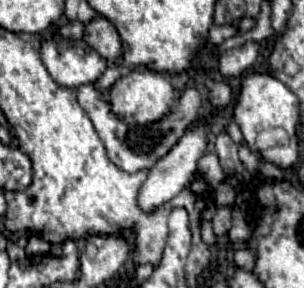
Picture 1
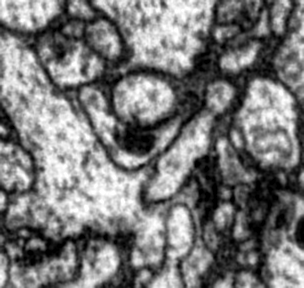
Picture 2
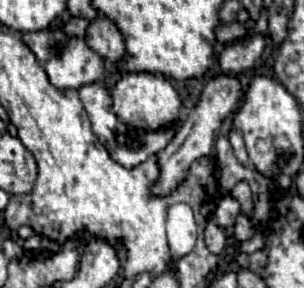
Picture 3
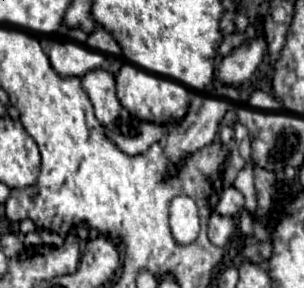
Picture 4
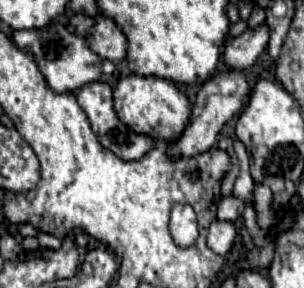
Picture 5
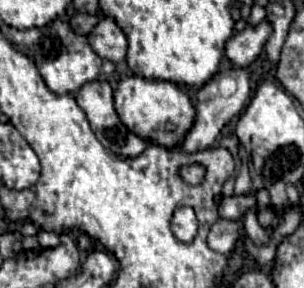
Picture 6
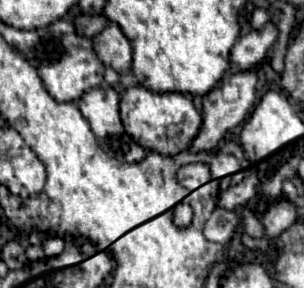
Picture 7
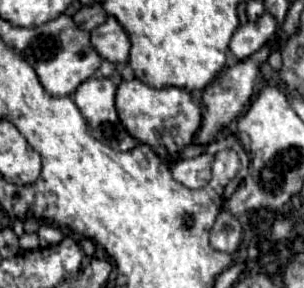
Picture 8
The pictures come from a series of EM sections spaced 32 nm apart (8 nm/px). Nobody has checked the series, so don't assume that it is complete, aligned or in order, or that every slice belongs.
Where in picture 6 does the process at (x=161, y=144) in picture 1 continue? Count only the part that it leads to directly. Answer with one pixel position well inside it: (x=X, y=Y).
(x=97, y=98)

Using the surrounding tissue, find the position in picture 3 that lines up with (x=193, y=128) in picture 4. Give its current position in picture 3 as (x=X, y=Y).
(x=191, y=137)

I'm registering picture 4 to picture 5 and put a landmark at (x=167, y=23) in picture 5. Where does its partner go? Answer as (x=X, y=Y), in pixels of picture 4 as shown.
(x=163, y=39)

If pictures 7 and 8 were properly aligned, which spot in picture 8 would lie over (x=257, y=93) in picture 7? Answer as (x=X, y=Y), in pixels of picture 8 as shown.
(x=253, y=86)

